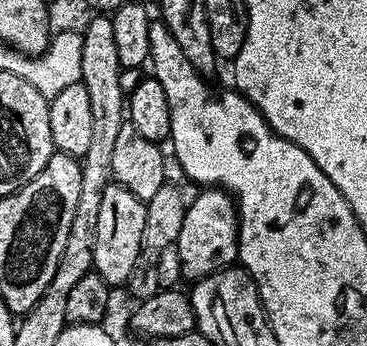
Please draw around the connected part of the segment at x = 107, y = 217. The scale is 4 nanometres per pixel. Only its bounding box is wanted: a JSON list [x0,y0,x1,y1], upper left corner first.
[93,182,146,285]

